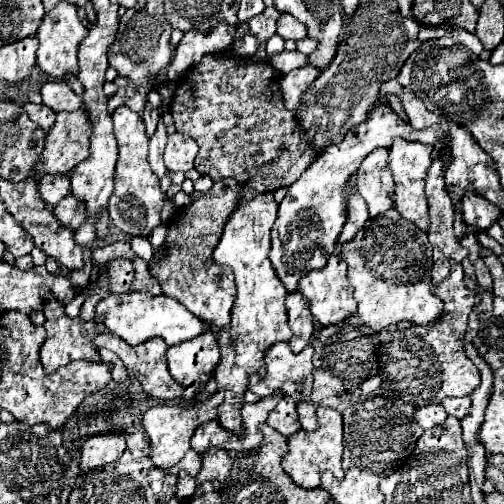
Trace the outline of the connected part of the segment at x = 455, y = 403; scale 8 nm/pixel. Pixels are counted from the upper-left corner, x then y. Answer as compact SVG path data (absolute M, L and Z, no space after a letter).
M446 397L444 401L442 401L442 407L450 413L450 415L456 415L458 419L462 419L466 413L468 413L468 409L470 409L470 397Z

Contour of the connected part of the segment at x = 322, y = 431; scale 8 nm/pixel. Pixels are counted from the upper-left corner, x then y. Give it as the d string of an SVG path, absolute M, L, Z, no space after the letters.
M318 407L318 429L316 431L306 431L300 429L292 437L288 437L288 453L282 461L284 471L292 477L292 481L304 489L314 489L320 487L320 475L322 471L332 471L336 479L344 477L342 471L342 415L330 407Z

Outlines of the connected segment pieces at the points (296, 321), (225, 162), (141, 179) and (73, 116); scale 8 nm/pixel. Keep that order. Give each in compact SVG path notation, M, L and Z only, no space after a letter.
M288 293L286 309L288 309L288 323L294 333L292 341L288 341L288 345L294 353L300 353L310 343L310 337L314 331L314 319L300 293Z
M226 53L206 55L196 67L188 71L182 79L170 107L176 133L190 135L200 151L196 155L194 167L202 175L210 175L214 181L232 177L238 183L248 183L254 191L274 191L278 187L292 185L316 159L314 149L302 139L300 129L296 129L296 119L282 103L280 93L280 73L272 69L270 63L252 59L230 59Z
M118 107L112 111L114 135L118 139L118 163L116 163L116 189L108 201L108 215L112 223L128 233L128 235L150 235L154 227L160 225L160 209L162 209L162 191L160 181L152 173L148 163L148 137L144 133L144 121L138 113L128 107Z
M78 109L74 113L56 113L56 121L46 135L46 145L40 155L40 163L36 163L34 173L38 177L66 175L68 171L72 171L72 167L76 163L80 163L84 157L88 157L88 137L90 137L90 121L88 121L88 113L84 109Z

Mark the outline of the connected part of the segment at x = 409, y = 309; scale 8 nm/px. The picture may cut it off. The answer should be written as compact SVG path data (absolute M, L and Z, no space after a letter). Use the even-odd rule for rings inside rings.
M392 207L380 217L368 219L356 239L342 243L340 255L348 263L348 281L354 287L354 299L358 303L358 317L364 325L380 331L400 321L412 321L416 325L432 325L442 313L442 301L432 293L430 269L432 247L424 231L418 231L408 219ZM422 255L428 259L420 263Z

